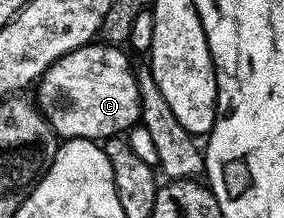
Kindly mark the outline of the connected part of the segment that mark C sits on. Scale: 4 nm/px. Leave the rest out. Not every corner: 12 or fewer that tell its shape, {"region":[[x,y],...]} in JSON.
{"region":[[92,41],[48,68],[56,136],[102,141],[141,119],[126,53]]}

